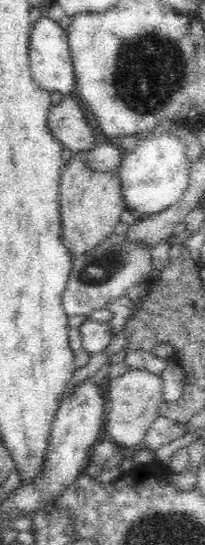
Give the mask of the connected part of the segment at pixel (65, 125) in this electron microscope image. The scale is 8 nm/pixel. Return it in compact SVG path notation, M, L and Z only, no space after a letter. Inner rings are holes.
M74 94L64 96L58 105L51 108L48 126L64 148L87 153L97 145L97 129L89 124L79 100Z

